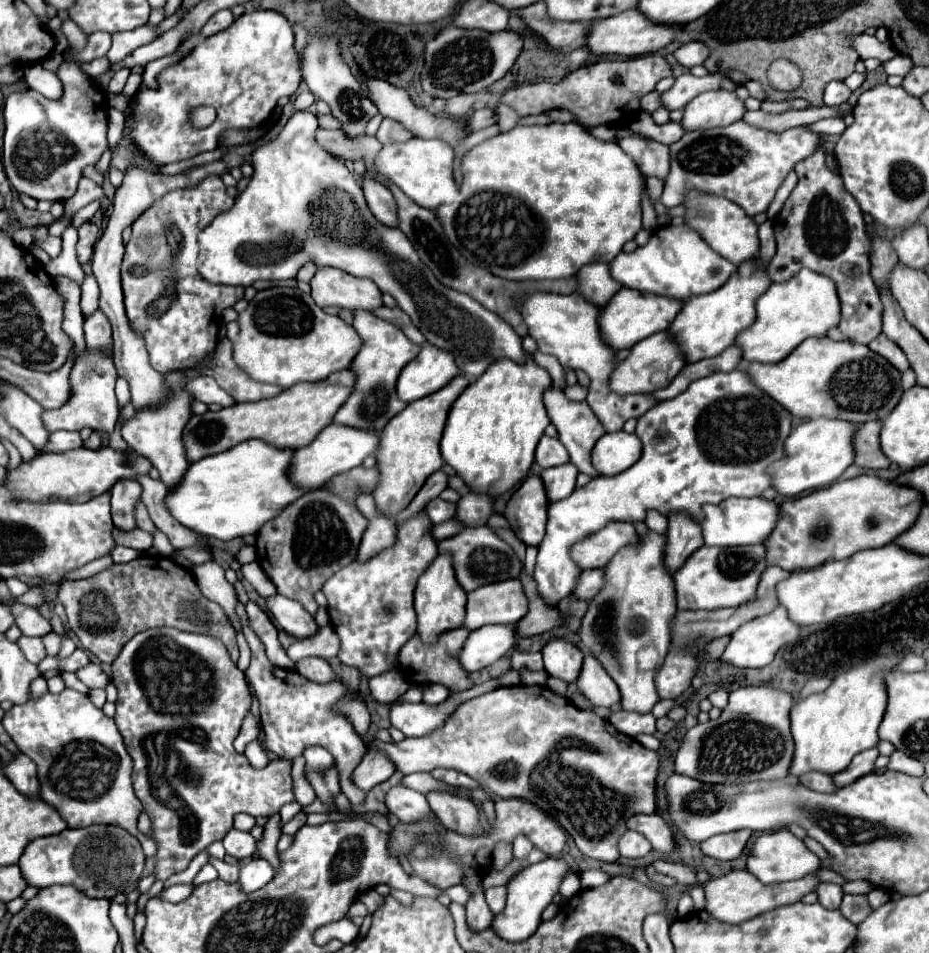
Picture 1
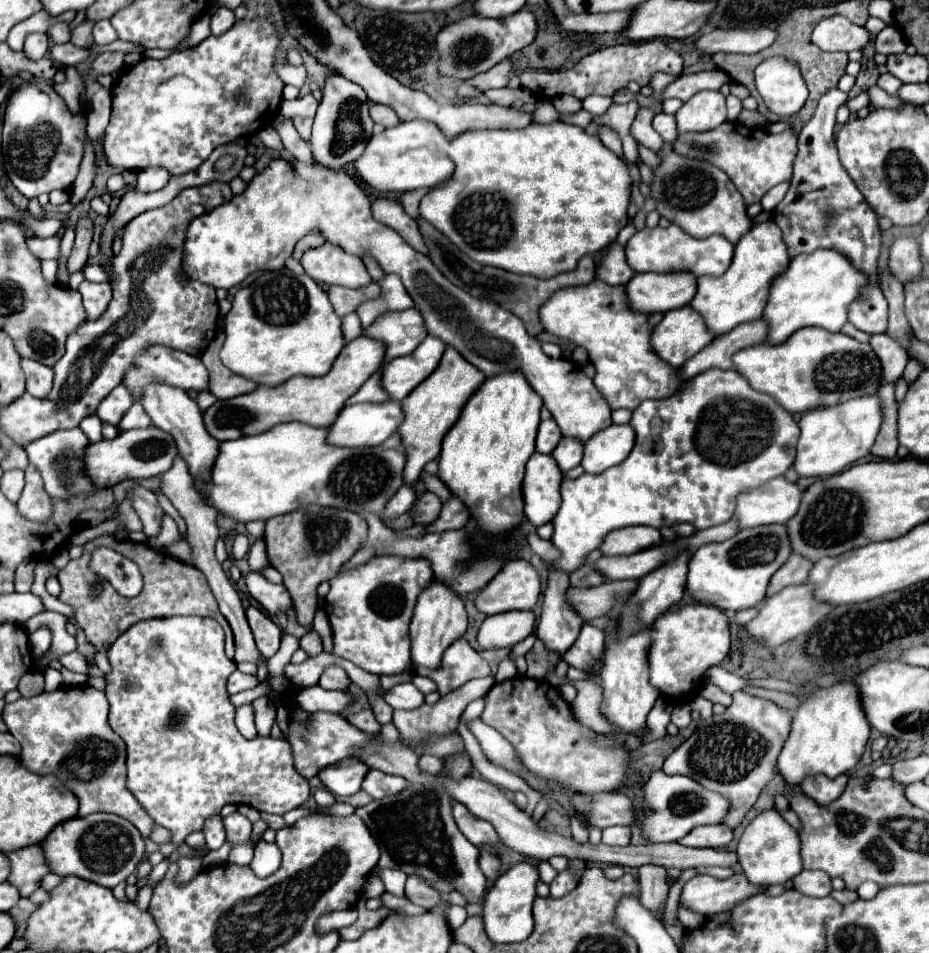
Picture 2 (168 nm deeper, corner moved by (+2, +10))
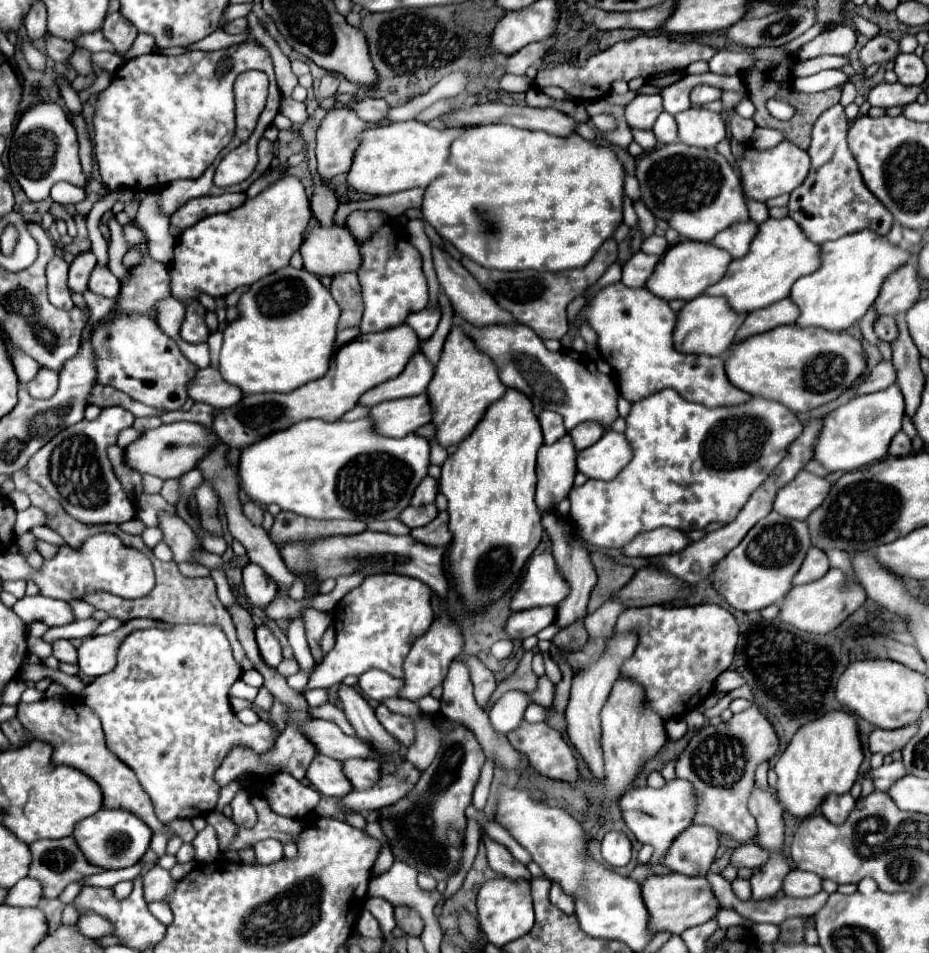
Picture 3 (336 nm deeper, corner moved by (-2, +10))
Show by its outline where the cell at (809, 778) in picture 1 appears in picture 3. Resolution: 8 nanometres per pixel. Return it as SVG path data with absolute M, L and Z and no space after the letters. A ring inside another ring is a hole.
M845 793L845 795L829 795L827 801L821 805L821 813L835 825L843 825L847 821L847 815L855 809L855 799Z

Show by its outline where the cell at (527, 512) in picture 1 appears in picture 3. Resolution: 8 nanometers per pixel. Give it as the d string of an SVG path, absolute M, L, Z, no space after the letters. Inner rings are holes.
M563 435L555 445L541 445L537 455L537 495L535 503L539 511L551 511L565 499L573 487L575 445L569 435Z

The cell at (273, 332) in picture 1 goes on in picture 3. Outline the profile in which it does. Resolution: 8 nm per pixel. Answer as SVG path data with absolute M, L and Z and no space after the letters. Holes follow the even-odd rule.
M291 265L283 267L263 277L261 281L253 283L241 295L237 303L237 311L239 311L239 317L231 321L223 331L219 371L223 381L239 387L243 395L275 393L277 389L283 389L283 393L287 393L289 389L297 389L303 383L319 379L327 373L329 359L335 347L339 307L331 297L329 289L321 285L317 275L311 275L305 269L295 269Z

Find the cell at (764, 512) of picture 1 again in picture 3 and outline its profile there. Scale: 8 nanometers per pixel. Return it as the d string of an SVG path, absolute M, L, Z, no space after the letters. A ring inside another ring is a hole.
M801 471L789 485L779 489L773 509L787 519L807 519L827 497L833 483L809 471Z

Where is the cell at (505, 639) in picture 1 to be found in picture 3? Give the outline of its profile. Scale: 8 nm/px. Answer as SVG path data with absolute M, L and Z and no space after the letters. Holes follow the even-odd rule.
M533 607L525 611L517 611L507 621L507 633L513 639L525 639L537 635L541 629L549 627L555 621L555 607Z

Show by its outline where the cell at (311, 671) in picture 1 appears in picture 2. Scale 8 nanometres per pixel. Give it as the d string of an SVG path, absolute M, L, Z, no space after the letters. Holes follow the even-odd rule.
M337 665L327 667L327 669L323 671L321 679L319 679L319 685L321 685L323 689L347 689L349 683L351 683L351 681L349 681L347 673L345 673L341 667L337 667Z

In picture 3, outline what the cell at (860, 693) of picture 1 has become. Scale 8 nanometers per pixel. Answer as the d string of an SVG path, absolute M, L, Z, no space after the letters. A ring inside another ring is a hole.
M831 711L821 719L809 721L793 735L787 749L781 753L775 765L775 773L777 773L775 791L779 803L795 819L811 817L821 807L827 795L831 793L843 795L851 791L861 761L863 761L863 753L861 753L857 723L851 715Z

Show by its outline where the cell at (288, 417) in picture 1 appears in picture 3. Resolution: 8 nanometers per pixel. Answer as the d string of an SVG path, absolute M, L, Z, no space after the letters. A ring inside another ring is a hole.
M391 327L391 331L359 335L351 343L335 351L329 363L329 371L315 381L297 387L291 393L261 393L247 395L229 409L223 409L213 421L213 431L227 447L243 449L245 445L257 443L275 431L283 431L303 419L339 421L349 409L355 407L359 397L371 387L397 377L403 367L411 361L411 355L421 349L421 341L411 327Z

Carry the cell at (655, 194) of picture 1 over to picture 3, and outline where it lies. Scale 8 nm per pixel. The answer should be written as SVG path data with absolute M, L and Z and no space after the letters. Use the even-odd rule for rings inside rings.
M631 129L631 133L633 133L633 139L635 139L645 151L651 151L651 149L655 147L655 143L657 143L653 131L637 131L637 129Z

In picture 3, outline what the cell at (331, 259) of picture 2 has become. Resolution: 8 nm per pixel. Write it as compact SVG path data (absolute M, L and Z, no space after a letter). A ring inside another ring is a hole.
M313 227L299 249L303 267L315 275L337 275L357 271L361 265L359 245L345 227Z

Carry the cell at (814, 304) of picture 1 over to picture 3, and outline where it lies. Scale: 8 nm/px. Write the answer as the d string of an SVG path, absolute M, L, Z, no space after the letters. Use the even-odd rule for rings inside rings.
M863 229L841 239L823 243L821 267L807 277L799 277L791 289L791 299L801 309L797 325L823 327L829 331L849 329L873 305L881 291L881 283L885 283L885 279L893 271L905 265L909 257L909 251L889 243L885 237L877 235L871 229Z

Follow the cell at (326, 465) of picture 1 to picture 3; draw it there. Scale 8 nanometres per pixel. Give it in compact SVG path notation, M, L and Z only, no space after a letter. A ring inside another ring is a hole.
M425 393L375 405L369 415L377 421L377 431L387 437L405 437L431 423L433 409Z

